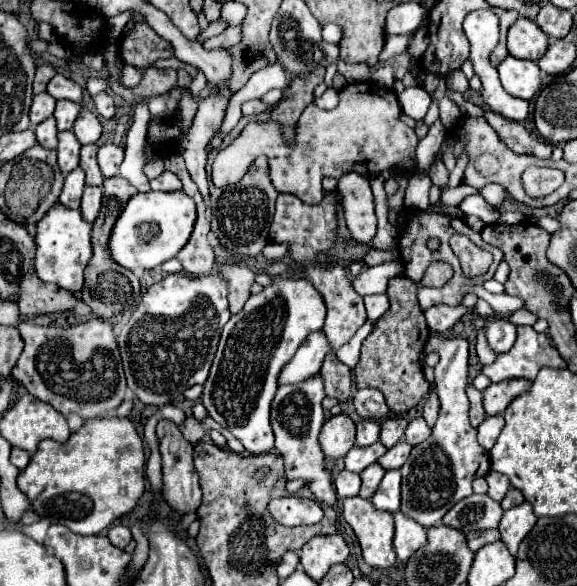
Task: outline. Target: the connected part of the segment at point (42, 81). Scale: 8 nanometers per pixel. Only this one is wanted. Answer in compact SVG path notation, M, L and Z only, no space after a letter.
M39 65L39 67L37 67L35 81L33 81L33 93L41 93L41 91L45 91L47 83L51 81L51 77L53 77L55 73L57 73L57 71L55 71L51 65Z

